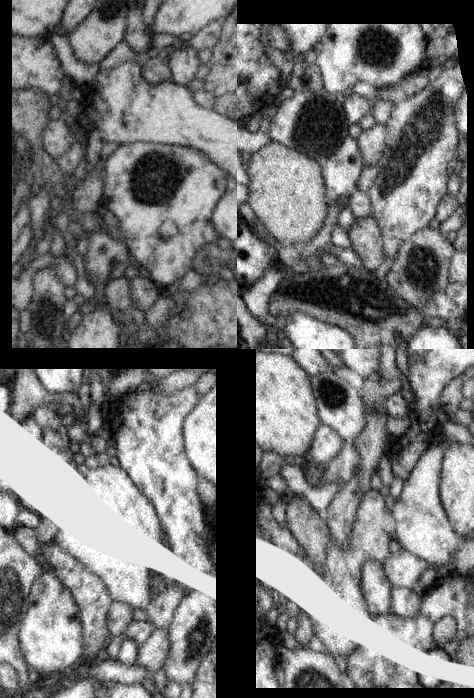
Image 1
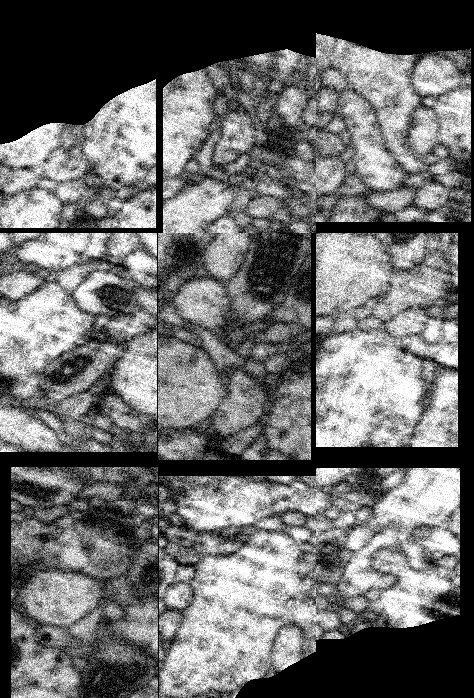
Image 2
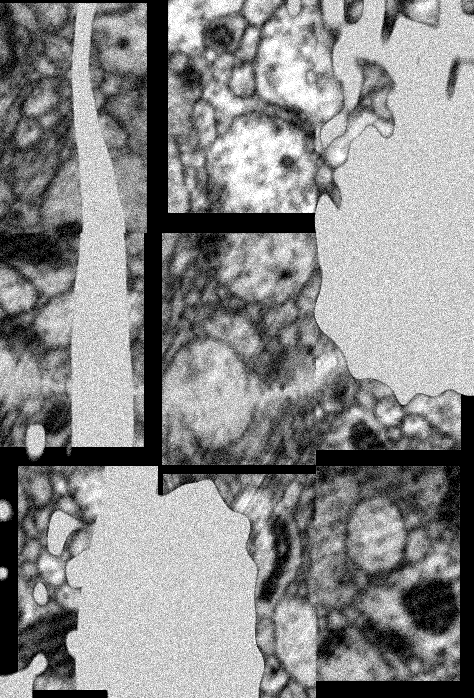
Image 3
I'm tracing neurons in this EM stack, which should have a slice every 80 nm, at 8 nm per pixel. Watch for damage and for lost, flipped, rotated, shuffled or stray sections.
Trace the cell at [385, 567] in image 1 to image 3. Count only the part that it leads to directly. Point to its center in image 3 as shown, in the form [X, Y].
[54, 564]

